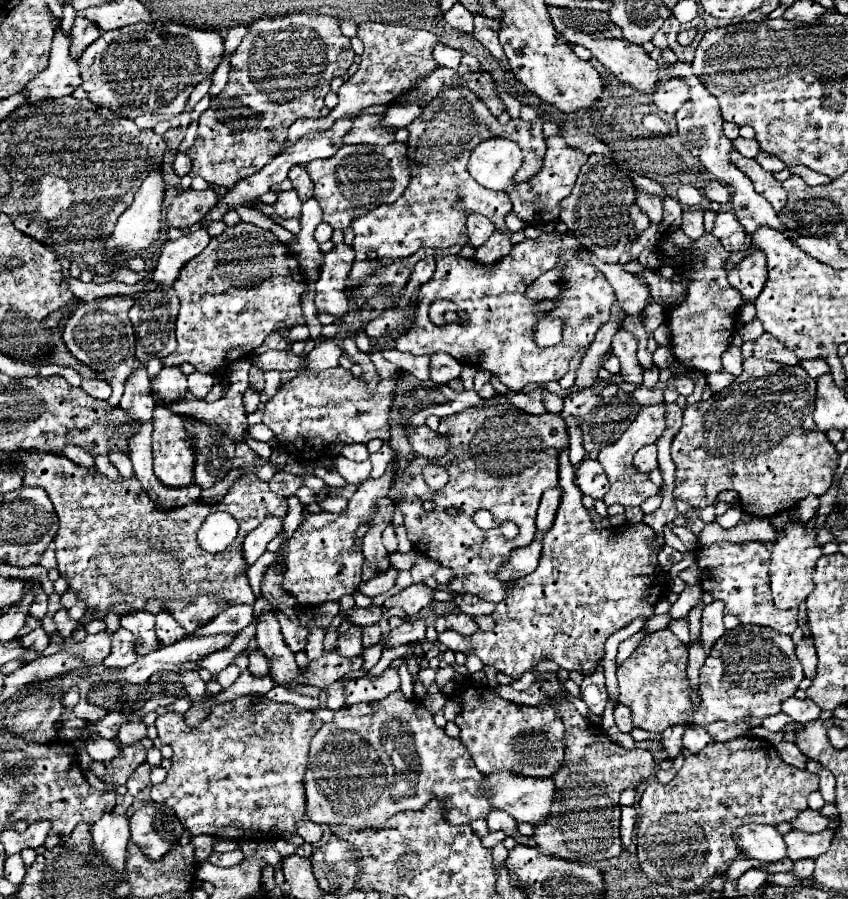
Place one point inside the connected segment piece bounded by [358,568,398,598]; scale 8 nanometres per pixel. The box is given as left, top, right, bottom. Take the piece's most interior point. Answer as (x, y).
(381, 583)

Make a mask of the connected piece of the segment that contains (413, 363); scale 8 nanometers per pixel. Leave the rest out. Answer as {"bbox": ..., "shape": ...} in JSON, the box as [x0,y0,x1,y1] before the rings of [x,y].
{"bbox":[382,348,430,380],"shape":[[[386,348],[382,350],[382,356],[388,362],[398,364],[402,370],[410,372],[412,376],[416,376],[418,380],[428,380],[428,360],[430,356],[412,356],[406,352],[400,352],[396,348]]]}

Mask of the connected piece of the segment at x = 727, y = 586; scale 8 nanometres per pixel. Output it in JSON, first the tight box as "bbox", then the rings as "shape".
{"bbox":[698,542,798,634],"shape":[[[718,542],[698,548],[698,568],[700,568],[700,586],[704,592],[710,592],[714,600],[726,604],[724,614],[736,616],[742,624],[770,626],[772,630],[794,634],[798,628],[798,608],[780,610],[774,606],[770,596],[770,576],[768,576],[770,552],[762,542],[730,544]]]}

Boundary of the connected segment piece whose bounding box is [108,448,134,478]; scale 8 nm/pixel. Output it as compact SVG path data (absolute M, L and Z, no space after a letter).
M112 448L112 450L108 452L108 458L110 458L110 462L116 466L116 470L120 472L120 476L128 478L128 476L132 476L132 474L134 474L130 458L128 458L124 452L120 452L118 448Z

